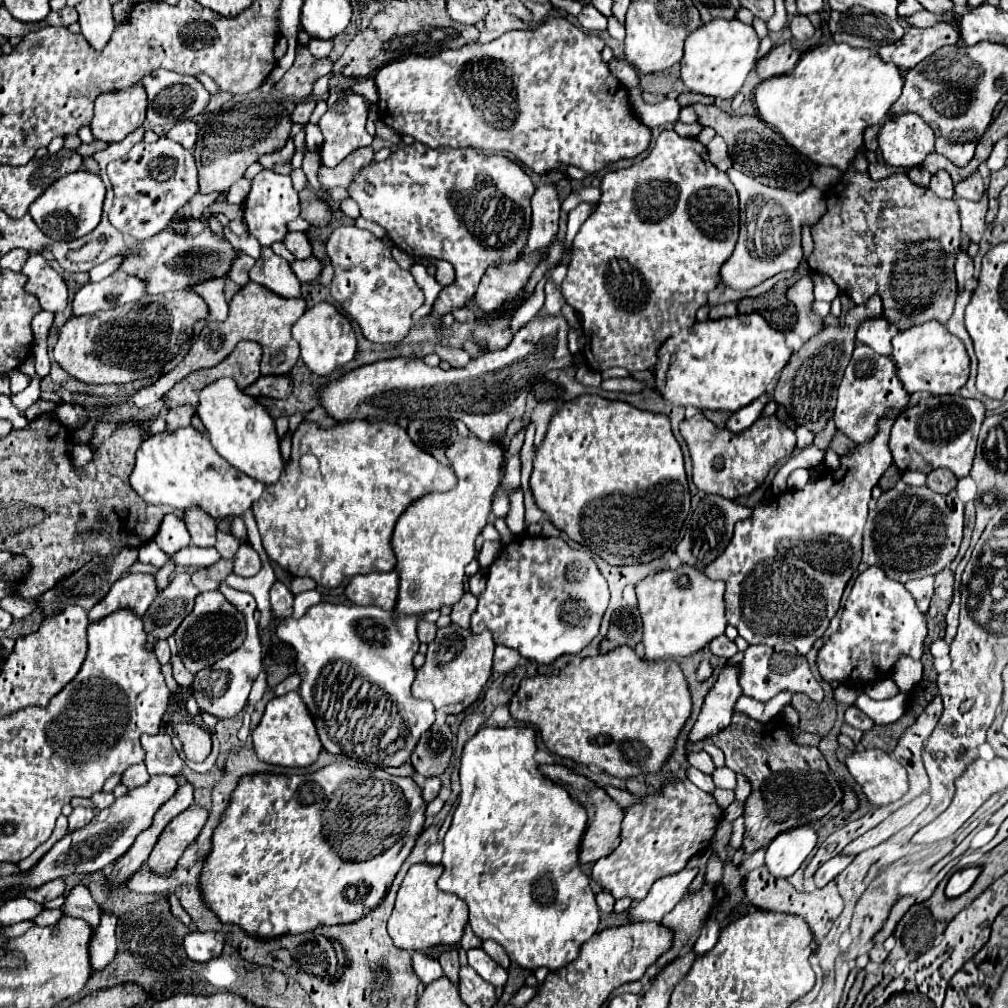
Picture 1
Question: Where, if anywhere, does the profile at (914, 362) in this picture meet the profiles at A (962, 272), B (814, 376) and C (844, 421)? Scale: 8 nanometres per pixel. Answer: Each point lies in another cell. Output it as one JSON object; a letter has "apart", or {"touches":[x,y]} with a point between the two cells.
{"A":"apart","B":"apart","C":{"touches":[898,376]}}

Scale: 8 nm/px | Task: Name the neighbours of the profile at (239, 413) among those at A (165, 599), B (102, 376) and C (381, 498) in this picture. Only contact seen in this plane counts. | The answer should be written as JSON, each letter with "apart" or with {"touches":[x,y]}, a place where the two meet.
{"A":"apart","B":"apart","C":{"touches":[278,478]}}

